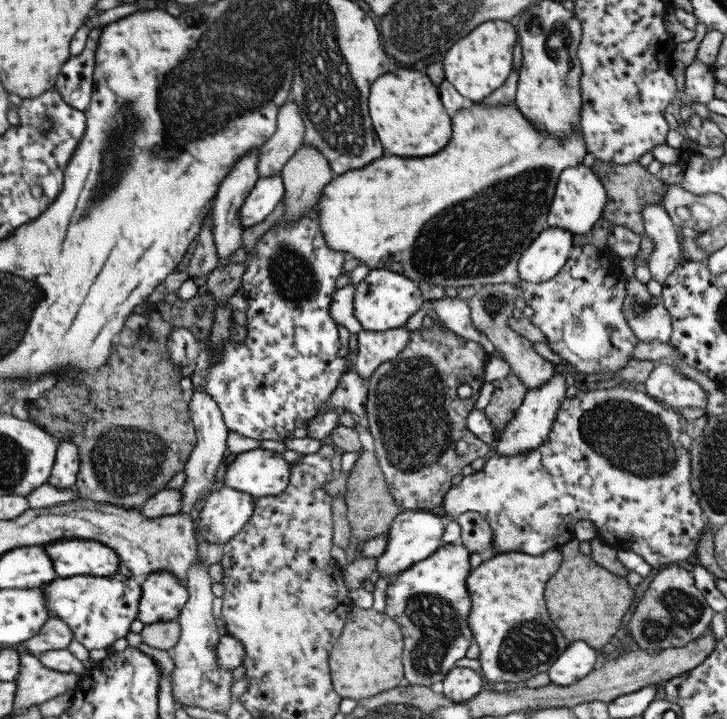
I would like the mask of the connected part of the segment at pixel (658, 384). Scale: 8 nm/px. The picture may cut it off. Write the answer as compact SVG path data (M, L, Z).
M658 363L644 383L646 393L680 413L682 408L703 408L708 405L708 394L700 383L679 374L674 366Z

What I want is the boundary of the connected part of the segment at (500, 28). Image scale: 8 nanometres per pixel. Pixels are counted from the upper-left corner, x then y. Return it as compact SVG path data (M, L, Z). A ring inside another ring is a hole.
M484 22L446 52L444 76L464 98L481 102L504 84L513 67L512 48L519 38L515 27L515 22Z

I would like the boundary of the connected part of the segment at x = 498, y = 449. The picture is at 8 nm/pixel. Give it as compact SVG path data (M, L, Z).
M556 374L544 386L528 391L512 420L508 422L504 430L498 433L495 443L491 446L491 453L514 456L542 446L553 428L558 409L567 398L567 387L565 376Z

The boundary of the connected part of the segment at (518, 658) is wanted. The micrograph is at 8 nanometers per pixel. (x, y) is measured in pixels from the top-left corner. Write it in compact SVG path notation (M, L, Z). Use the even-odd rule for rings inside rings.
M551 548L538 556L522 552L496 553L488 561L471 569L466 579L472 601L468 627L480 648L479 673L490 682L522 682L547 673L569 645L556 628L546 607L546 583L556 574L563 559L560 548Z

